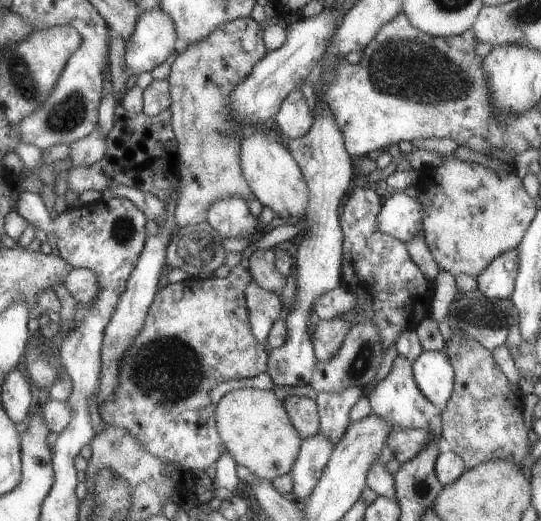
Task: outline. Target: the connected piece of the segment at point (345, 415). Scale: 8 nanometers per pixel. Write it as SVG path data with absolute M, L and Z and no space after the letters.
M351 387L339 393L320 393L316 401L320 410L320 432L331 439L331 445L337 445L345 436L351 424L349 411L355 403L364 397L361 388Z

